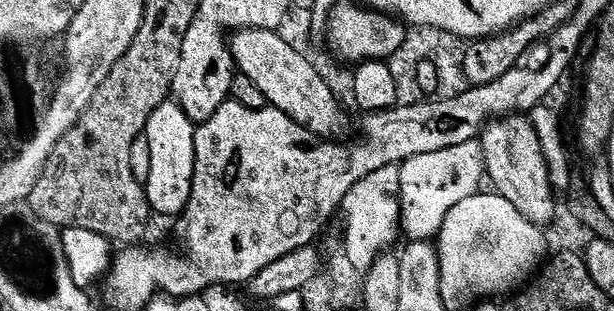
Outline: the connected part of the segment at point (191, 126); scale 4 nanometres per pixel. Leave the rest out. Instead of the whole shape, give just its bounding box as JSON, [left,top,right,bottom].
[144,98,195,217]

